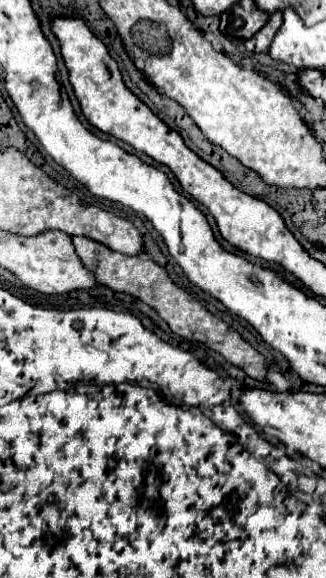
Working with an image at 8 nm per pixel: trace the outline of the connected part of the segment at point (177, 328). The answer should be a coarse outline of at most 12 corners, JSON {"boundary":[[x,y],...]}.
{"boundary":[[73,236],[99,284],[151,306],[253,380],[265,356],[151,258]]}

